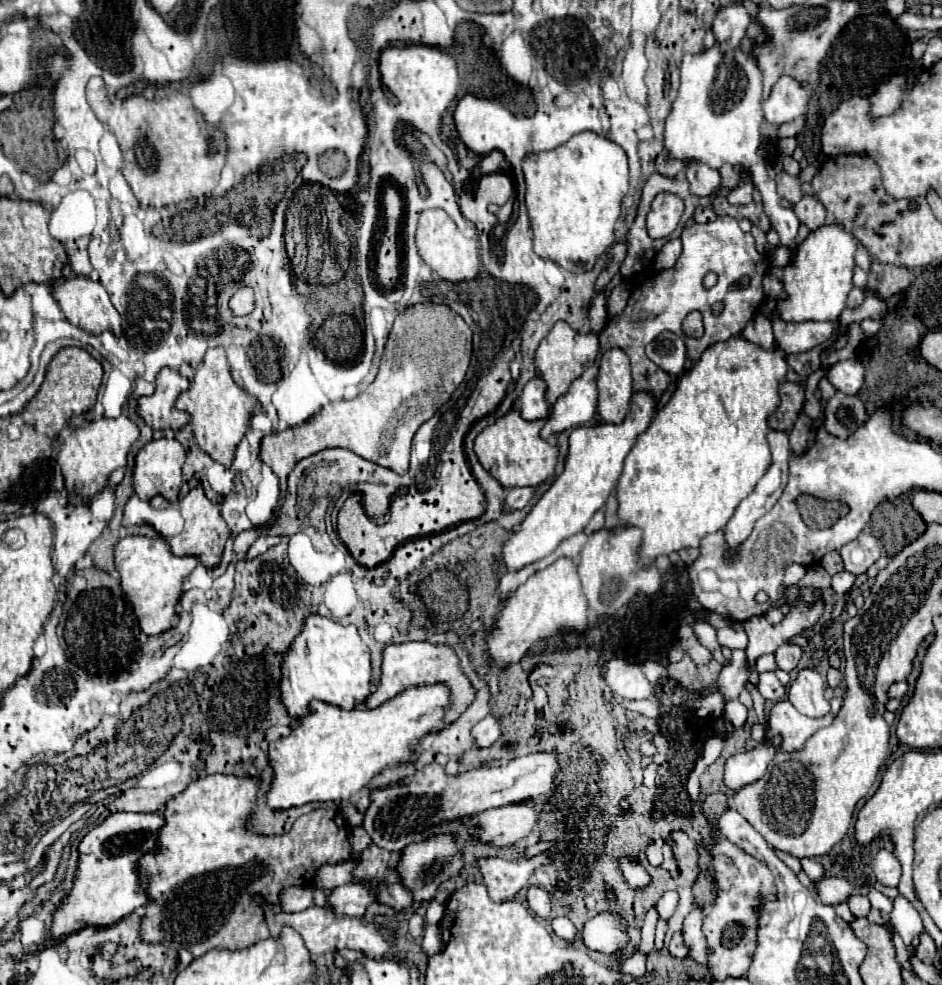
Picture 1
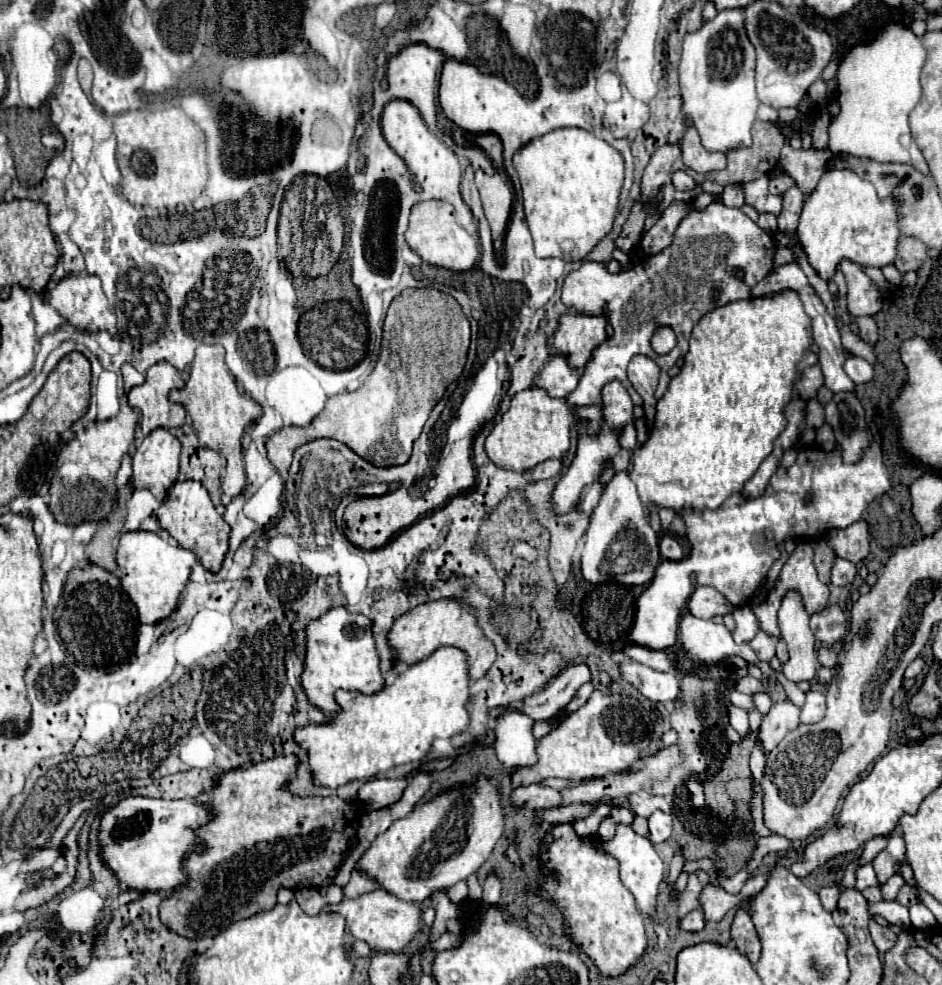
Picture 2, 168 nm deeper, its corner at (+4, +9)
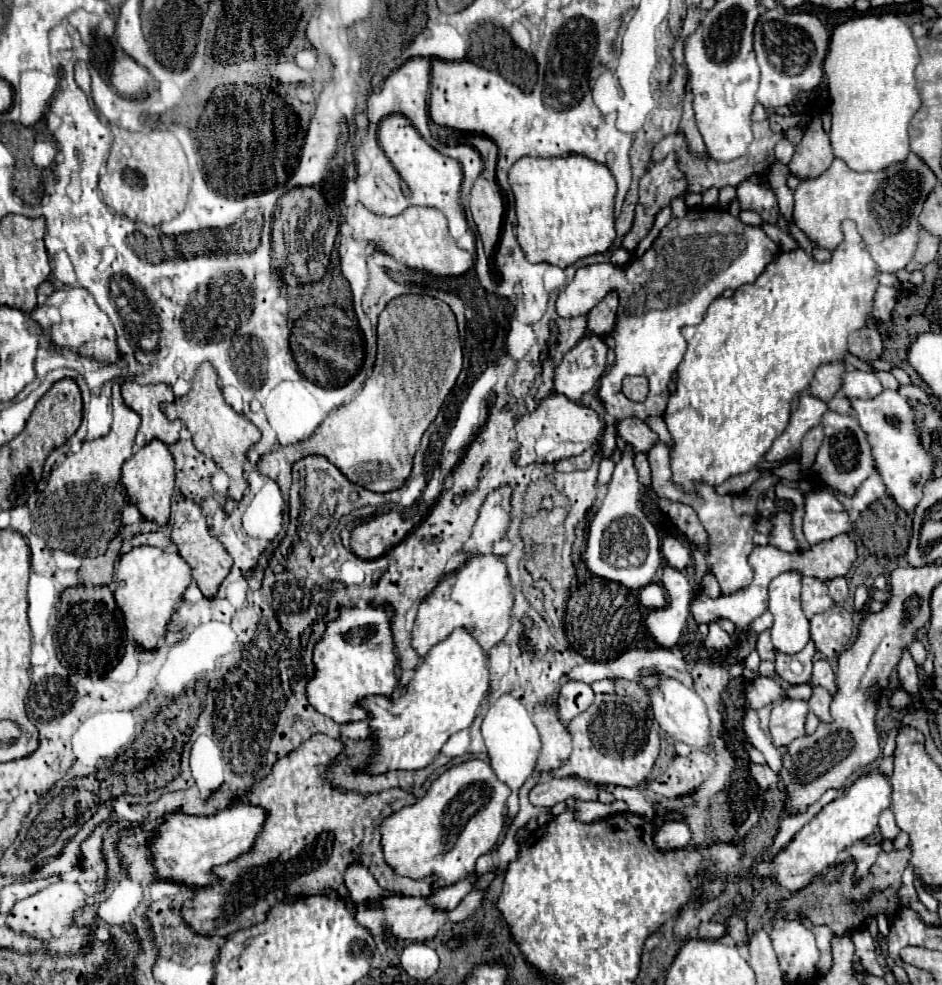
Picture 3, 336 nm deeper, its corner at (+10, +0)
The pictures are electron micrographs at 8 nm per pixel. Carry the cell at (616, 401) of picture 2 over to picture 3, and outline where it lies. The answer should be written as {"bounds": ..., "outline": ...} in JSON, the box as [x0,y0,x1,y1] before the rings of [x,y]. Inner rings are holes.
{"bounds":[615,418,657,452],"outline":[[[623,418],[615,422],[617,436],[629,444],[635,452],[647,452],[651,444],[657,440],[657,434],[649,430],[649,426],[639,418]]]}

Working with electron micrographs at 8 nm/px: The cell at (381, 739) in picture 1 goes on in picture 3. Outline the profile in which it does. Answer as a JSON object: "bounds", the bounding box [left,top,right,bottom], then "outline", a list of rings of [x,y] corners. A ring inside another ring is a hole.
{"bounds":[357,628,487,776],"outline":[[[463,628],[435,644],[415,668],[415,678],[399,698],[367,696],[359,700],[359,706],[369,712],[367,724],[377,748],[357,772],[375,776],[389,770],[419,770],[429,766],[449,736],[471,726],[477,708],[487,696],[487,678],[487,656]]]}

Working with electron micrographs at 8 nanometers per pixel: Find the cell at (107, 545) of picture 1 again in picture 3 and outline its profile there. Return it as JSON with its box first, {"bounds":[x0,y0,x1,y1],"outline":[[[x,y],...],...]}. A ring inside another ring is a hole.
{"bounds":[79,534,123,586],"outline":[[[123,534],[115,536],[109,542],[109,548],[107,548],[107,552],[103,556],[97,556],[97,558],[85,556],[83,558],[83,566],[79,570],[79,578],[85,584],[93,584],[93,586],[103,586],[105,584],[105,586],[109,586],[113,582],[115,562],[117,562],[121,544],[123,544]]]}

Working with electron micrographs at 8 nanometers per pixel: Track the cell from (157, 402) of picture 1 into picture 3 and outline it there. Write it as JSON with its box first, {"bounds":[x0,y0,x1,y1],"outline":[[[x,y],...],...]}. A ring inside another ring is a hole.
{"bounds":[121,382,183,446],"outline":[[[123,382],[121,394],[125,406],[135,410],[141,416],[141,428],[137,432],[137,446],[145,446],[151,440],[161,440],[165,444],[175,444],[179,440],[179,430],[183,428],[181,420],[169,420],[161,412],[161,402],[171,402],[173,390],[167,384],[137,384]]]}

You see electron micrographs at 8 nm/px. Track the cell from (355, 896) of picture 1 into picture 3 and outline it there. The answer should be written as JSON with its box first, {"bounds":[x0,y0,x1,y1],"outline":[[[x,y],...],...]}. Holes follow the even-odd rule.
{"bounds":[381,760,511,886],"outline":[[[467,760],[443,772],[427,790],[427,794],[413,806],[405,806],[381,824],[381,848],[385,862],[399,874],[413,880],[433,876],[433,886],[453,886],[475,872],[475,862],[487,854],[499,840],[507,816],[507,798],[511,790],[503,784],[489,764],[481,760]]]}

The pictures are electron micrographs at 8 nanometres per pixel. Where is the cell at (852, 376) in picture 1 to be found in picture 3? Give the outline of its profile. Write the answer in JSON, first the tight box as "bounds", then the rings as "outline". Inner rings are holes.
{"bounds":[841,368,883,398],"outline":[[[853,368],[843,374],[841,390],[847,398],[873,398],[883,390],[883,386],[875,374]]]}

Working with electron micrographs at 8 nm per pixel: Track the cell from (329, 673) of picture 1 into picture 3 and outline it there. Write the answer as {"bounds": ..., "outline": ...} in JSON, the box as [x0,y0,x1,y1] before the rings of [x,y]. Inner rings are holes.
{"bounds":[307,608,397,724],"outline":[[[343,608],[339,618],[329,622],[323,638],[317,640],[313,648],[315,674],[307,682],[307,700],[309,704],[335,720],[337,724],[365,720],[367,712],[357,706],[357,702],[369,694],[391,696],[397,678],[395,678],[395,654],[393,654],[393,636],[389,628],[391,612],[379,608]]]}

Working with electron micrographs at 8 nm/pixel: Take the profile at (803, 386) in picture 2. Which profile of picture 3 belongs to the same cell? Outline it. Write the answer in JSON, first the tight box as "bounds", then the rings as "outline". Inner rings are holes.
{"bounds":[809,362,845,402],"outline":[[[835,362],[835,364],[823,364],[815,370],[815,376],[811,380],[809,392],[823,400],[829,402],[841,388],[841,376],[845,372],[845,364],[843,362]]]}

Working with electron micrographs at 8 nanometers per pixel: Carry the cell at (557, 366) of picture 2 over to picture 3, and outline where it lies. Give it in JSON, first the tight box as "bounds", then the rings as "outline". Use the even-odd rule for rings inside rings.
{"bounds":[553,336,607,400],"outline":[[[585,336],[573,350],[569,350],[563,360],[555,366],[553,390],[569,400],[579,400],[583,394],[599,384],[605,372],[607,344],[601,338]]]}

